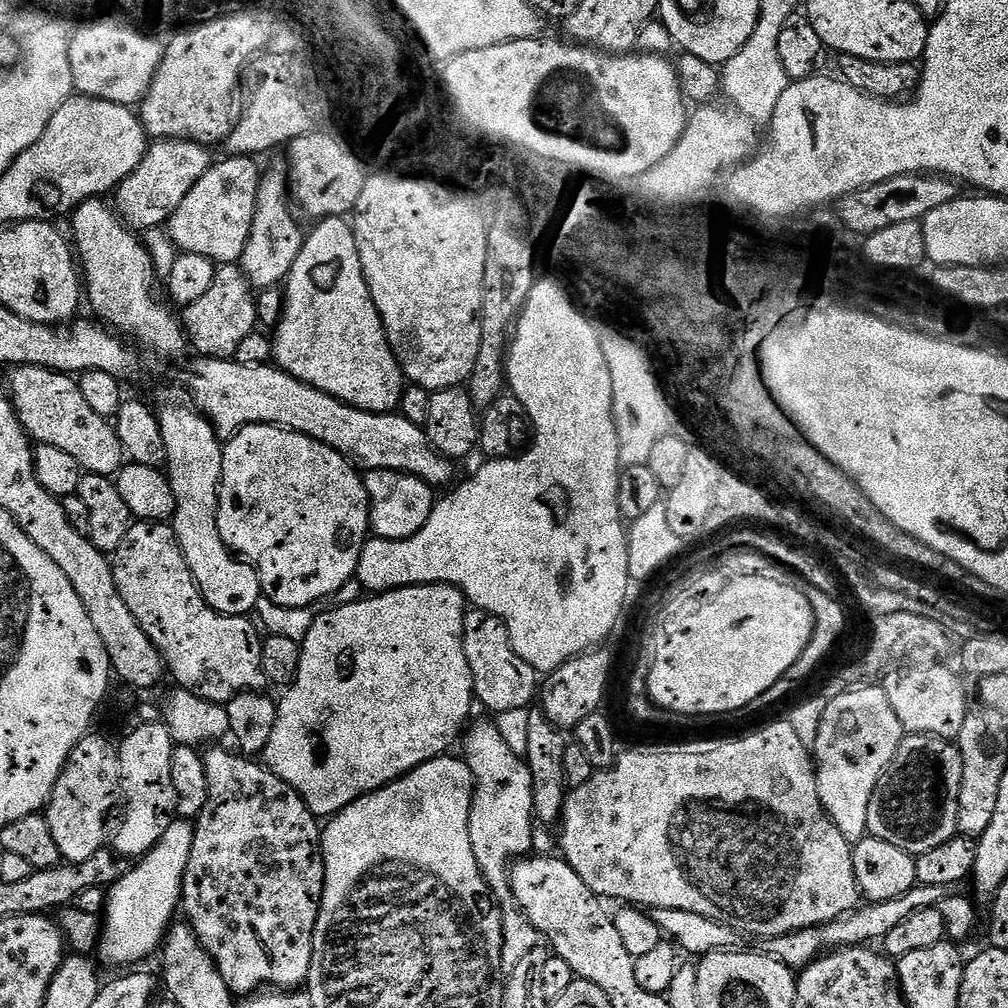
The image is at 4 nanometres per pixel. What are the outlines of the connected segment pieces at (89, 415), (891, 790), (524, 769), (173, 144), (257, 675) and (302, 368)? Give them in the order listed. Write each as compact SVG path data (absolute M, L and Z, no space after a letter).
M29 364L13 367L11 372L6 387L12 397L12 408L29 437L36 444L58 446L58 450L70 454L85 473L115 477L126 463L124 447L109 417L94 414L86 398L82 398L79 383L63 372Z
M921 732L905 735L890 766L886 766L882 778L878 778L878 786L874 786L868 807L868 836L890 842L890 846L898 846L898 850L906 850L914 858L926 854L926 850L934 850L934 846L942 846L942 842L950 842L950 838L957 835L958 790L961 784L962 754L959 743Z
M491 719L474 724L462 736L462 759L470 766L474 781L470 810L470 846L474 850L474 858L478 858L484 881L500 908L503 922L502 966L511 970L531 950L539 947L540 935L516 904L511 886L510 865L527 857L532 851L535 855L551 855L555 851L556 840L549 825L540 821L534 822L532 775L527 763L510 750Z
M156 140L149 143L148 153L138 162L138 170L124 179L114 190L114 207L121 220L137 234L148 228L167 225L168 219L182 206L182 198L194 190L194 182L212 167L211 156L205 145L195 140Z
M136 522L129 528L126 538L122 538L122 546L118 546L118 550L111 553L112 573L114 574L114 582L118 586L118 594L122 594L122 602L126 602L126 606L130 606L130 614L134 614L134 618L138 622L138 626L142 626L142 630L146 630L146 634L150 638L150 642L154 642L154 646L160 652L160 657L164 660L164 666L169 677L173 676L177 680L179 687L188 691L192 695L196 695L200 699L208 700L210 703L226 706L237 696L243 692L258 692L265 687L264 671L262 670L262 636L258 631L257 625L251 624L248 616L223 616L221 612L214 611L210 605L202 598L202 594L196 585L196 579L190 574L190 566L186 562L186 558L180 549L178 538L174 534L171 523L168 522Z
M330 216L307 233L298 262L290 270L284 294L284 313L274 329L272 360L275 367L289 372L294 378L338 398L344 404L353 404L367 412L391 412L399 409L406 381L404 371L388 345L386 330L362 270L352 225L347 219Z

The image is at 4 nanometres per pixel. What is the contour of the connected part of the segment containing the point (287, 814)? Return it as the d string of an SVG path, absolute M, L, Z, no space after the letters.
M212 746L203 753L204 765L206 766L206 778L210 782L210 794L206 806L201 810L200 815L194 820L194 842L190 846L190 858L186 866L186 874L184 875L184 891L182 893L182 912L185 912L186 922L194 930L194 934L198 938L198 942L202 942L202 946L210 954L210 958L214 958L214 962L218 966L218 974L222 974L222 978L226 978L226 986L237 997L243 998L245 996L253 995L265 986L271 986L276 990L296 990L307 981L310 974L310 962L312 961L312 935L314 934L314 926L318 922L318 914L320 913L320 903L322 902L322 894L324 893L324 854L322 851L322 828L318 823L318 818L306 806L306 802L300 795L296 793L292 787L287 784L282 778L278 778L270 769L263 763L257 762L252 758L245 758L243 755L237 754L235 751L227 752L224 748L216 748L220 746Z

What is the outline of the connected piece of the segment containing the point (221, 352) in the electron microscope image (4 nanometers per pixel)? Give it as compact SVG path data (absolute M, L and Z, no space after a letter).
M239 263L222 264L217 267L216 277L206 290L203 298L198 298L190 307L183 309L182 323L189 345L197 348L199 355L213 360L230 360L235 357L239 344L251 332L257 331L256 298L252 283L240 269Z

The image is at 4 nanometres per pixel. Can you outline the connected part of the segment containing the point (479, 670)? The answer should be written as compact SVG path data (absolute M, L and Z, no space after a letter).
M472 608L464 613L464 649L466 650L466 662L470 662L470 674L472 675L472 691L475 699L480 700L492 711L499 714L504 711L522 710L531 705L531 700L538 696L538 673L530 662L526 662L514 650L510 642L510 634L499 616L483 612L481 608Z

